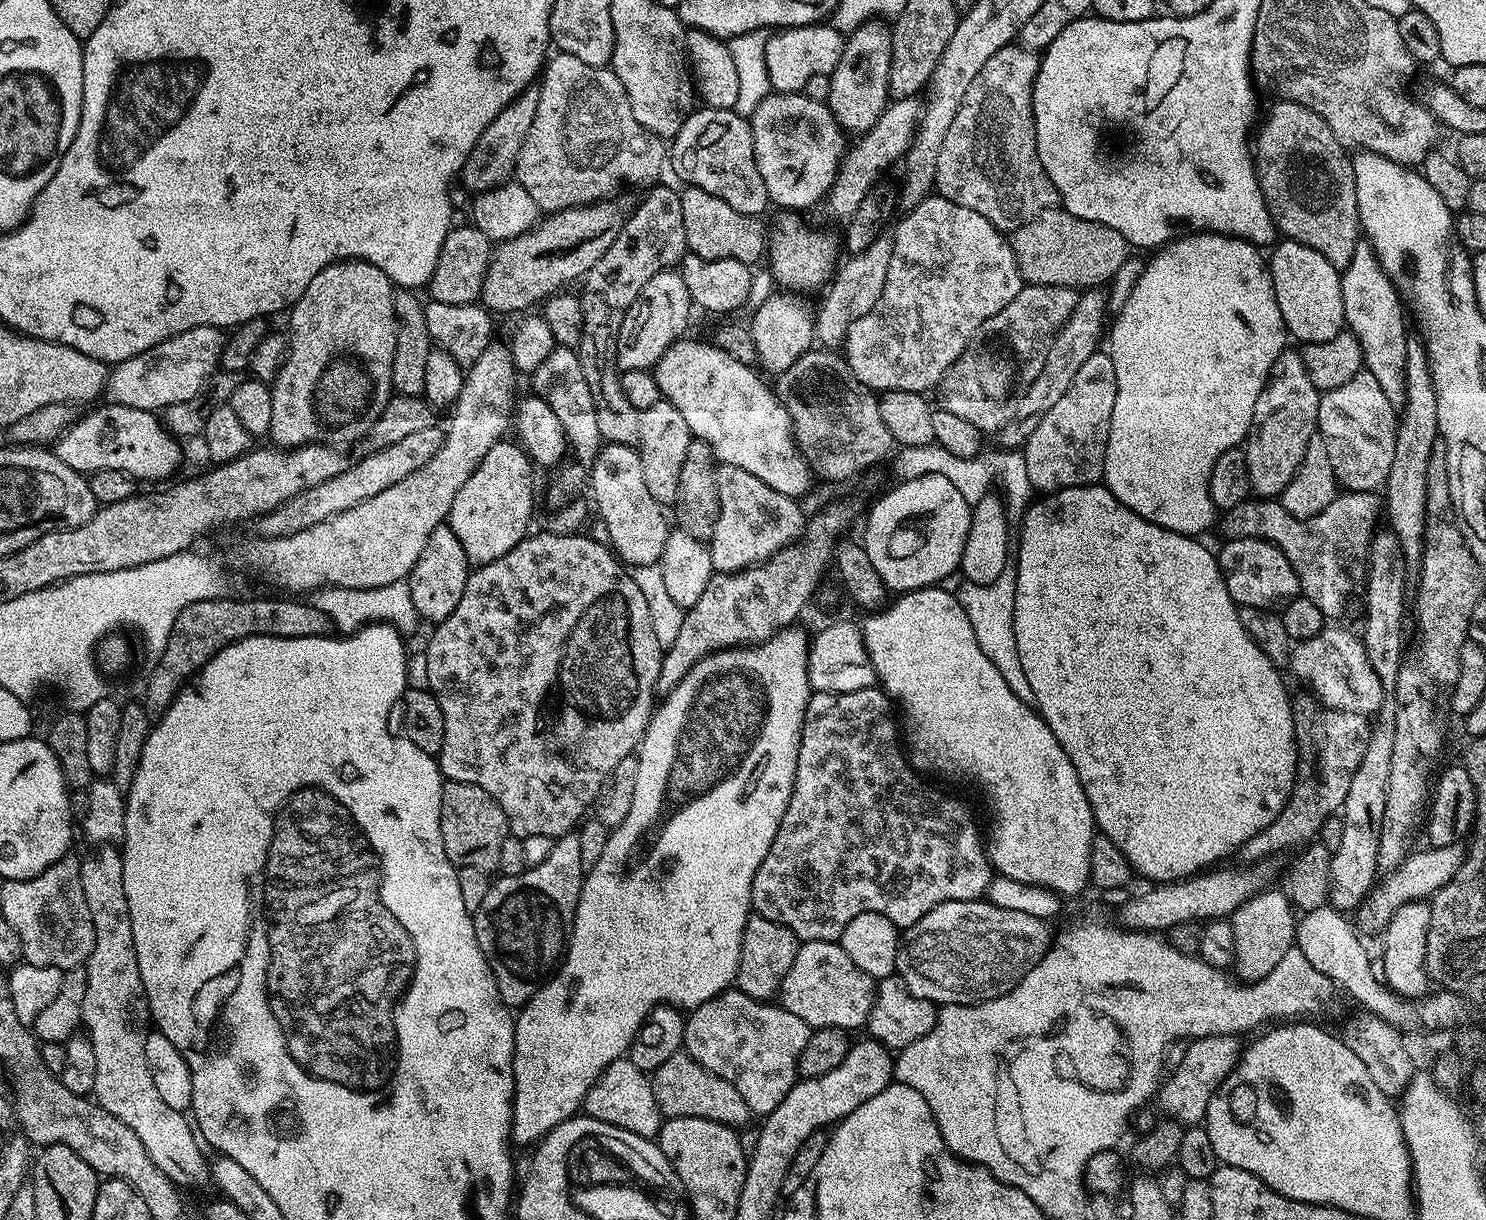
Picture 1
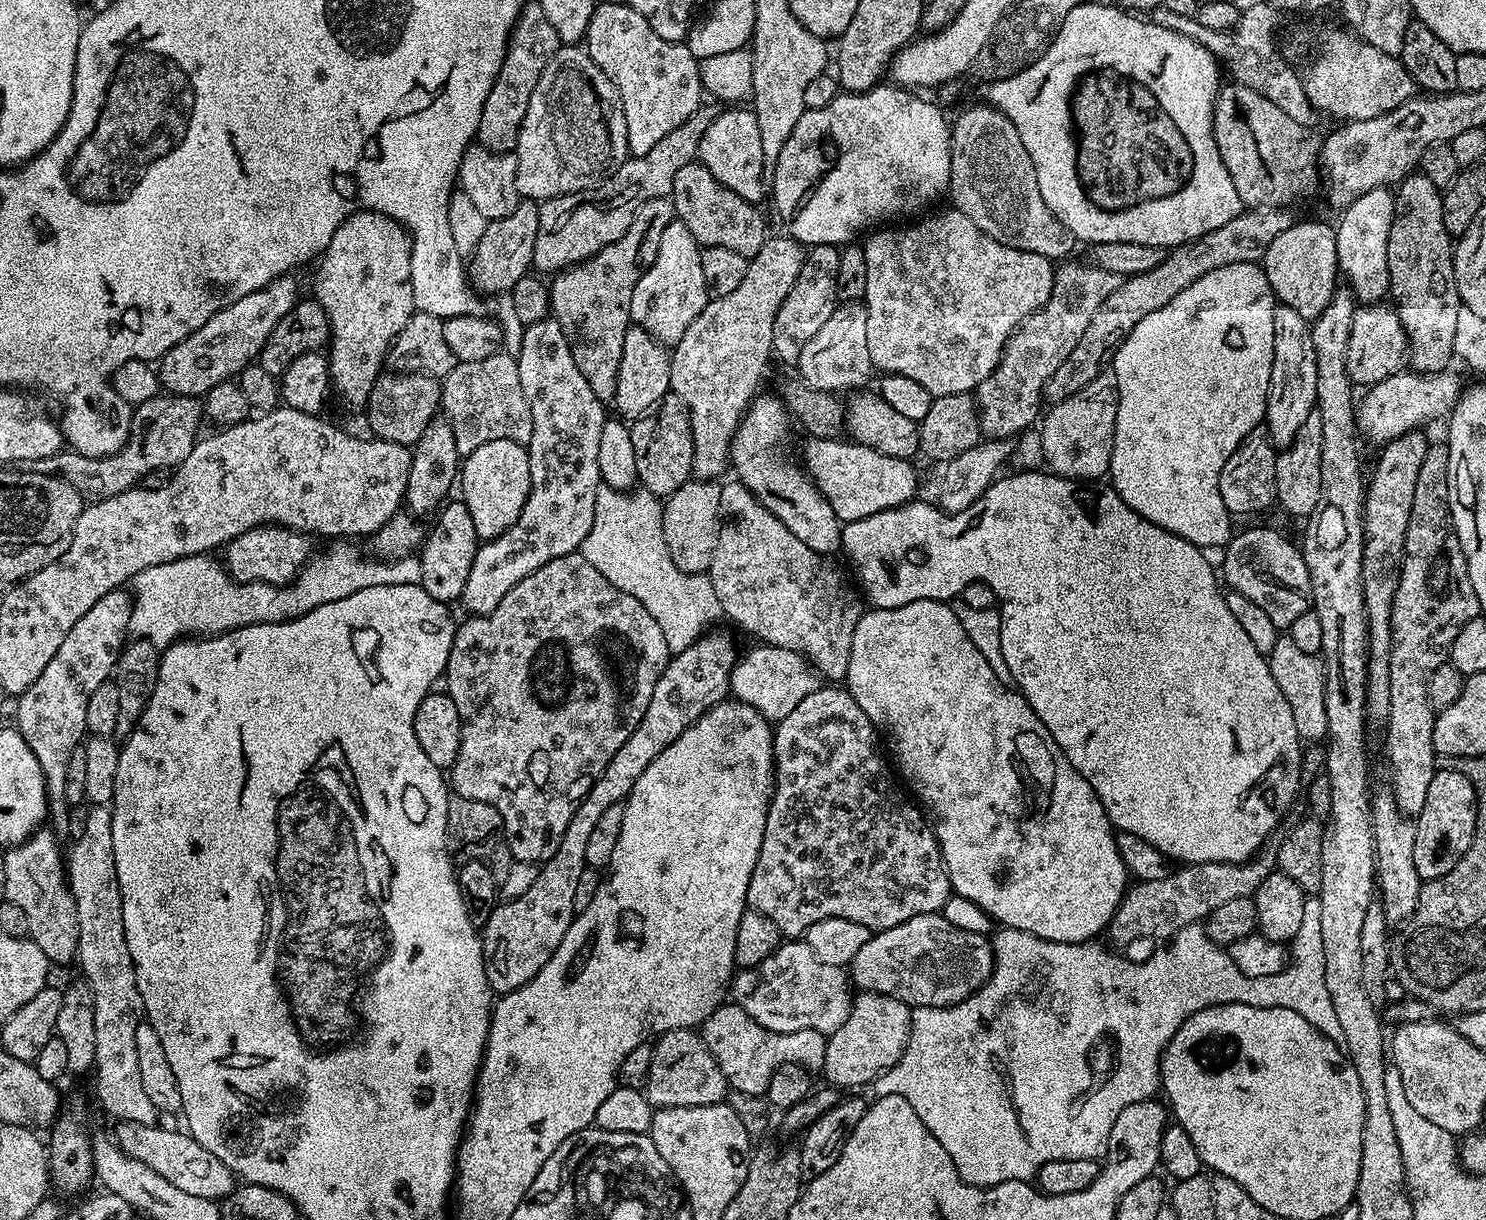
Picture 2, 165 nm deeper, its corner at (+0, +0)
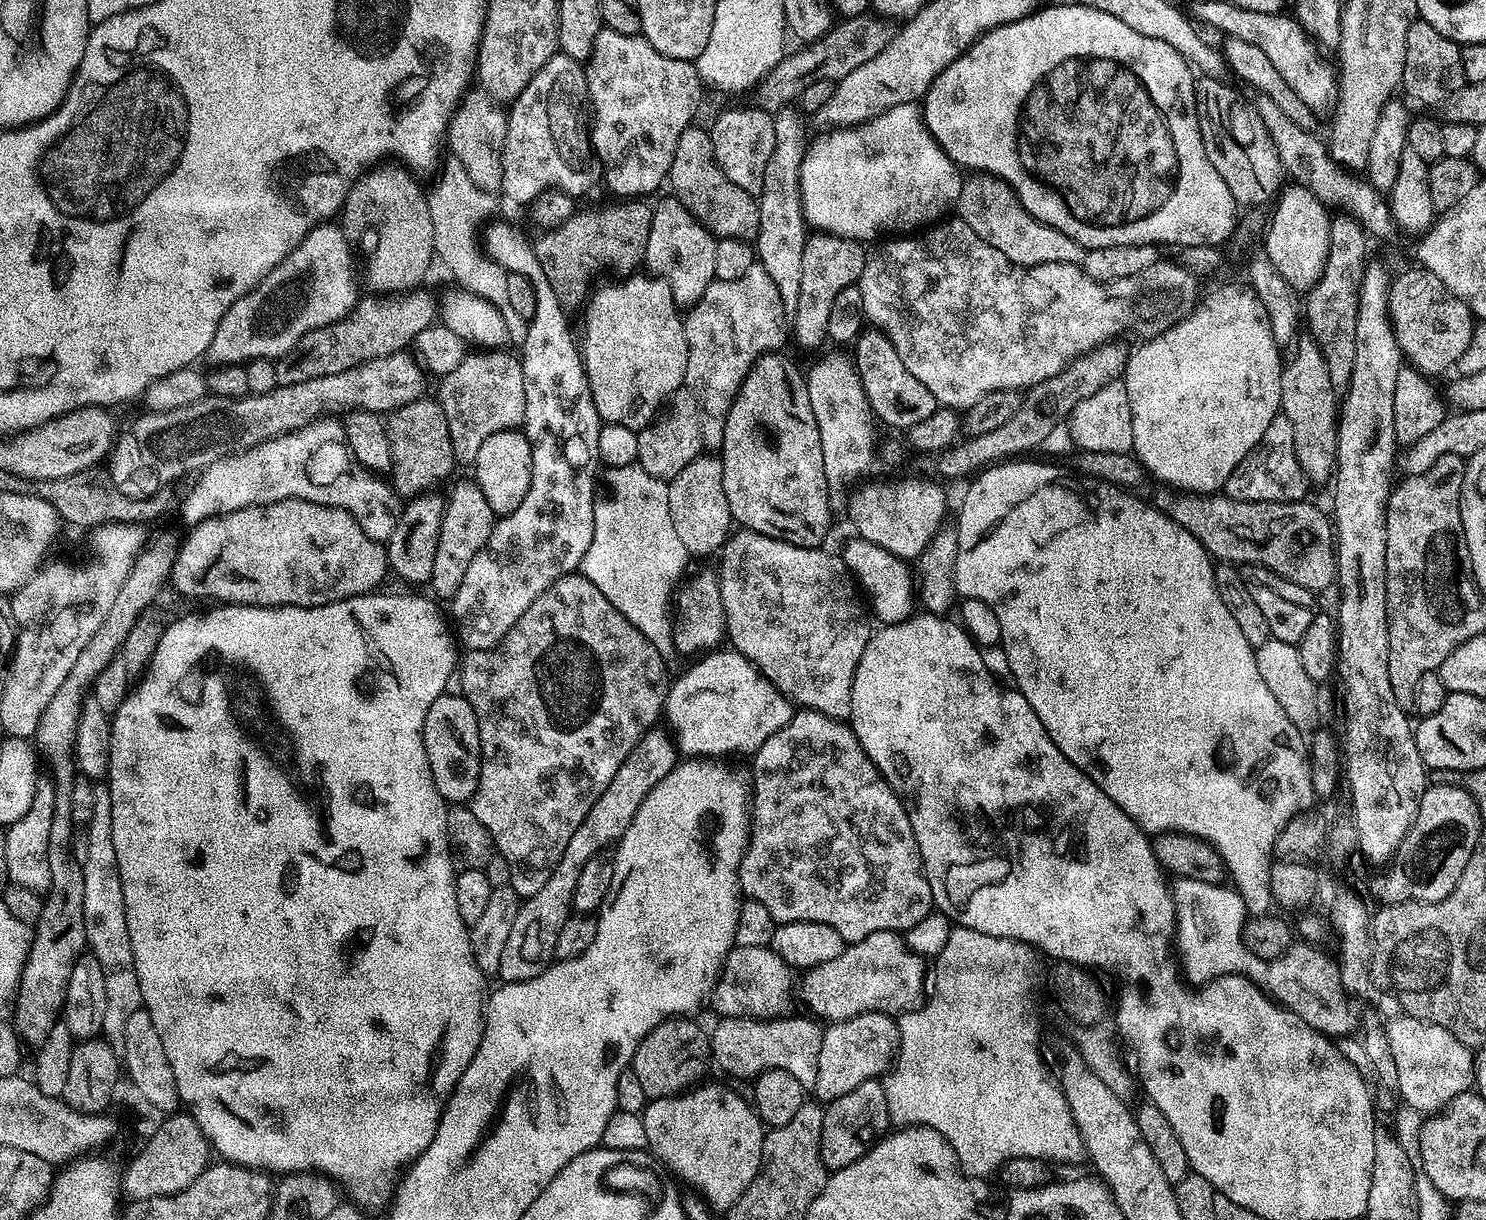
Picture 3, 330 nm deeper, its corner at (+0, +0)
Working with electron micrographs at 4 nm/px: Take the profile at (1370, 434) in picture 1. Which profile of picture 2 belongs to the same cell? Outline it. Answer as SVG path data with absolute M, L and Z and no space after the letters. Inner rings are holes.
M1402 370L1382 382L1371 385L1365 396L1361 395L1356 410L1356 427L1365 441L1383 446L1407 432L1415 432L1427 420L1443 421L1460 401L1462 387L1456 376L1445 370L1439 374L1419 374Z

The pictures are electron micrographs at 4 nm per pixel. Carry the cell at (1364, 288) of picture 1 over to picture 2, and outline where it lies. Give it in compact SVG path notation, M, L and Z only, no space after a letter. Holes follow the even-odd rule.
M1375 188L1370 194L1362 194L1350 206L1339 213L1340 224L1336 230L1336 262L1339 271L1352 289L1353 297L1361 305L1379 304L1390 292L1390 266L1388 243L1392 219L1396 217L1396 197L1388 188Z

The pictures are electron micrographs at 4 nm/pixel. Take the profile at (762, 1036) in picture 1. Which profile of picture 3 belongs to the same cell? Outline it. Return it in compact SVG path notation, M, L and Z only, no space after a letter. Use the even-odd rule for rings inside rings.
M789 1015L775 1020L753 1020L744 1016L725 1016L717 1019L716 1029L710 1032L710 1056L724 1072L732 1076L755 1078L767 1068L786 1070L794 1074L806 1090L815 1089L818 1082L818 1050L822 1050L824 1028L807 1015Z

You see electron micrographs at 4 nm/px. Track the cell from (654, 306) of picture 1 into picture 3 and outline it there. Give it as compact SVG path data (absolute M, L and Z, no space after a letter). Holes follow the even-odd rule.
M665 196L665 200L655 201L652 209L650 238L646 242L643 267L651 275L667 282L677 306L691 306L699 302L716 279L714 246L717 237L706 231L675 196Z

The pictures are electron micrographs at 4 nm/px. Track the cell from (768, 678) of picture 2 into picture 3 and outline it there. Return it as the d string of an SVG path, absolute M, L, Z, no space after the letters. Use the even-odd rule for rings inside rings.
M718 650L701 655L704 657L693 668L686 669L677 680L675 677L671 681L666 701L666 720L668 716L679 751L689 757L720 758L725 755L723 752L755 753L756 749L762 746L762 742L766 742L766 738L770 738L770 734L782 730L782 726L786 726L786 722L790 722L794 705L741 652L735 650L714 651Z

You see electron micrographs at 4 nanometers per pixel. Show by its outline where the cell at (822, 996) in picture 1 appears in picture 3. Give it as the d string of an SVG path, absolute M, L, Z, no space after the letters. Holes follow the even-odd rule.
M733 947L728 957L724 960L724 968L720 971L720 976L716 979L716 986L712 989L710 1005L717 1013L717 1017L725 1016L745 1016L753 1020L775 1020L789 1015L788 1007L792 1004L792 990L794 994L794 984L792 988L793 969L789 968L786 961L780 955L773 952L771 947L767 948L737 948Z

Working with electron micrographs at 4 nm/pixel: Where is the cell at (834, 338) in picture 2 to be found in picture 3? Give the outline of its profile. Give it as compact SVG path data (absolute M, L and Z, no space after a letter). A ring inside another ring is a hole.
M836 352L822 357L812 369L807 369L806 379L810 394L810 407L814 409L814 422L818 422L818 434L822 438L822 466L826 470L829 489L836 490L870 467L872 456L874 460L874 447L878 440L877 437L872 437L872 424L874 425L872 407L868 404L860 375L856 373L855 363L849 357L847 360L846 357L839 356Z

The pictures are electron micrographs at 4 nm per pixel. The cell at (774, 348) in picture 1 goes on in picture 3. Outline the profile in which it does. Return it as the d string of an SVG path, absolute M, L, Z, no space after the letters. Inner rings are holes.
M812 234L804 241L802 250L802 280L798 282L798 302L790 312L790 332L804 348L820 348L828 340L826 322L830 319L830 306L846 286L857 283L864 269L866 248L861 241Z

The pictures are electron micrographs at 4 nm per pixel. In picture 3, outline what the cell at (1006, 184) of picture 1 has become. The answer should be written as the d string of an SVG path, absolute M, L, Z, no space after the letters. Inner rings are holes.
M981 171L979 174L969 175L965 179L954 208L955 211L960 211L957 212L959 219L964 220L966 226L970 226L970 230L974 230L974 234L978 234L978 238L982 238L982 242L990 242L990 246L994 246L994 250L999 250L1001 254L1006 254L1006 258L1012 264L1019 264L1022 268L1033 268L1050 262L1083 265L1086 251L1084 247L1078 242L1074 242L1074 238L1066 238L1066 234L1062 234L1062 230L1054 230L1054 226L1038 222L1038 218L1034 218L1030 214L1030 210L1026 210L1026 206L1022 206L1014 189L991 172Z

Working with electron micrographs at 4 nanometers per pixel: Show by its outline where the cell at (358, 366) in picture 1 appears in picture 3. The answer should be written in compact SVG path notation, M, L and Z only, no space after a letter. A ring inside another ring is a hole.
M377 166L359 176L348 196L344 200L342 221L345 229L365 228L364 248L368 251L368 261L364 264L364 280L373 288L376 294L403 294L421 287L428 267L434 263L434 229L428 209L428 197L420 190L419 184L410 176L405 167L384 168Z

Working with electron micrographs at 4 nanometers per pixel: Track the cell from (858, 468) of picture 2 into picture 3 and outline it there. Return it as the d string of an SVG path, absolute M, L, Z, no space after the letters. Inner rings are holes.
M872 480L853 494L848 504L848 516L856 527L855 535L859 539L874 542L895 556L912 562L926 550L944 522L944 492L932 480Z

